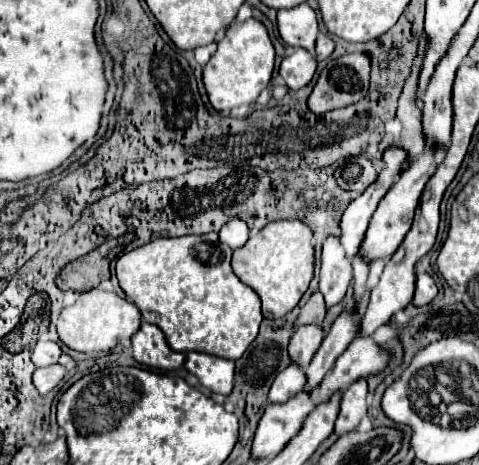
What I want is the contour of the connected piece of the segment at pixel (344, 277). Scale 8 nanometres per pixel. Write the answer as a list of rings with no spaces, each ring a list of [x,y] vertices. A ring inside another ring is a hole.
[[[329,235],[323,241],[323,257],[321,257],[321,273],[319,273],[319,289],[327,301],[327,307],[339,303],[345,297],[345,291],[351,283],[351,263],[345,255],[341,239],[337,235]]]

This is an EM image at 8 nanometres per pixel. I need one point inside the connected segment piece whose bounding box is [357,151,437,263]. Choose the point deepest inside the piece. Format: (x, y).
(389, 225)

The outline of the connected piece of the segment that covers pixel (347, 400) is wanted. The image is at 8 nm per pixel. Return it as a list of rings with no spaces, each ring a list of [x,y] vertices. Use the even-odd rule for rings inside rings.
[[[361,377],[349,385],[341,397],[341,409],[335,421],[335,433],[345,435],[357,429],[361,417],[367,413],[367,381]]]

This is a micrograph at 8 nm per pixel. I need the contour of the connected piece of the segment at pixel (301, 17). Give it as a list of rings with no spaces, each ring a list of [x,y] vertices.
[[[307,3],[299,7],[291,7],[291,9],[281,9],[277,13],[277,23],[279,23],[281,39],[287,45],[315,51],[315,43],[319,35],[319,21],[317,21],[315,11]]]

